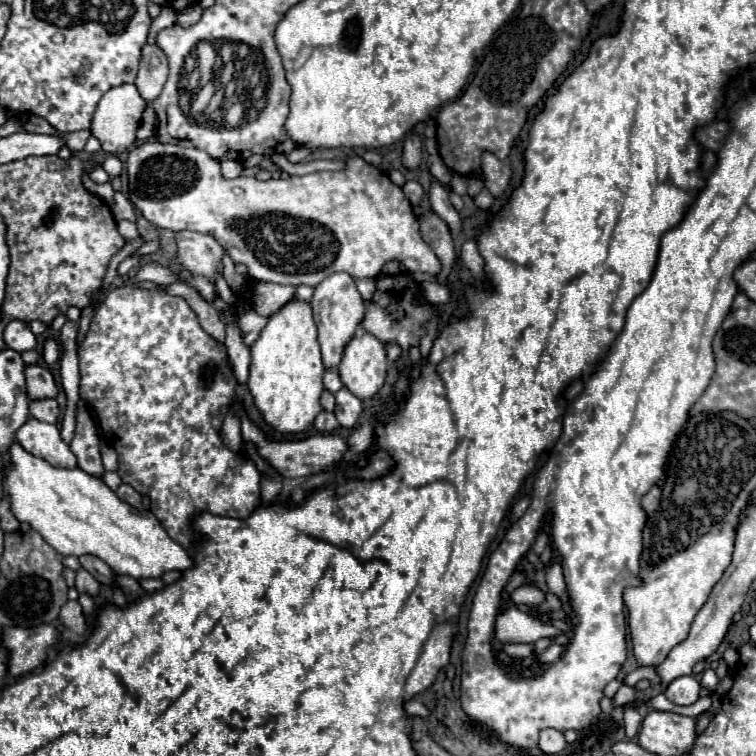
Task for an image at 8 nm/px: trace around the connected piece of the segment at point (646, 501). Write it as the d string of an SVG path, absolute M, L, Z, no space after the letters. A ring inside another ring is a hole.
M654 486L654 488L642 498L642 508L644 508L648 514L652 514L652 512L658 510L658 506L660 506L660 496L662 496L662 490L660 490L658 486Z

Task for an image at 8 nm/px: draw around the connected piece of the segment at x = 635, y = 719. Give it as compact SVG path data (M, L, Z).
M625 707L624 709L624 727L626 736L633 738L637 735L637 724L642 722L642 717L633 707Z

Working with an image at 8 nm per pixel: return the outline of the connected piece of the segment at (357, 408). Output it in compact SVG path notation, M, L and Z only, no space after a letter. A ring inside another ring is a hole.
M340 388L336 394L336 408L334 408L334 414L340 422L340 426L344 428L352 428L362 412L362 400L358 396L354 396L350 390L346 388Z

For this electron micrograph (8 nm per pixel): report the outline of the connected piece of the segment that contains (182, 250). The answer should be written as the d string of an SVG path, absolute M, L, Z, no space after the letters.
M176 232L178 254L176 260L184 272L204 276L216 284L216 276L222 274L224 250L214 236L200 232Z

